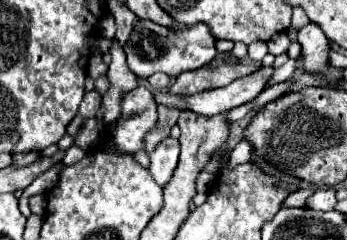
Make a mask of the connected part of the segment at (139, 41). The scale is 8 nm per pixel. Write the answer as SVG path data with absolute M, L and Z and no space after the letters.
M138 19L134 23L134 29L130 33L130 39L124 45L124 51L128 57L128 67L132 69L132 73L136 73L142 79L158 71L168 73L170 77L178 77L184 71L200 69L202 65L210 63L218 55L216 37L206 23L196 23L190 27L180 27L180 29L168 29L154 21L144 21L144 19Z

